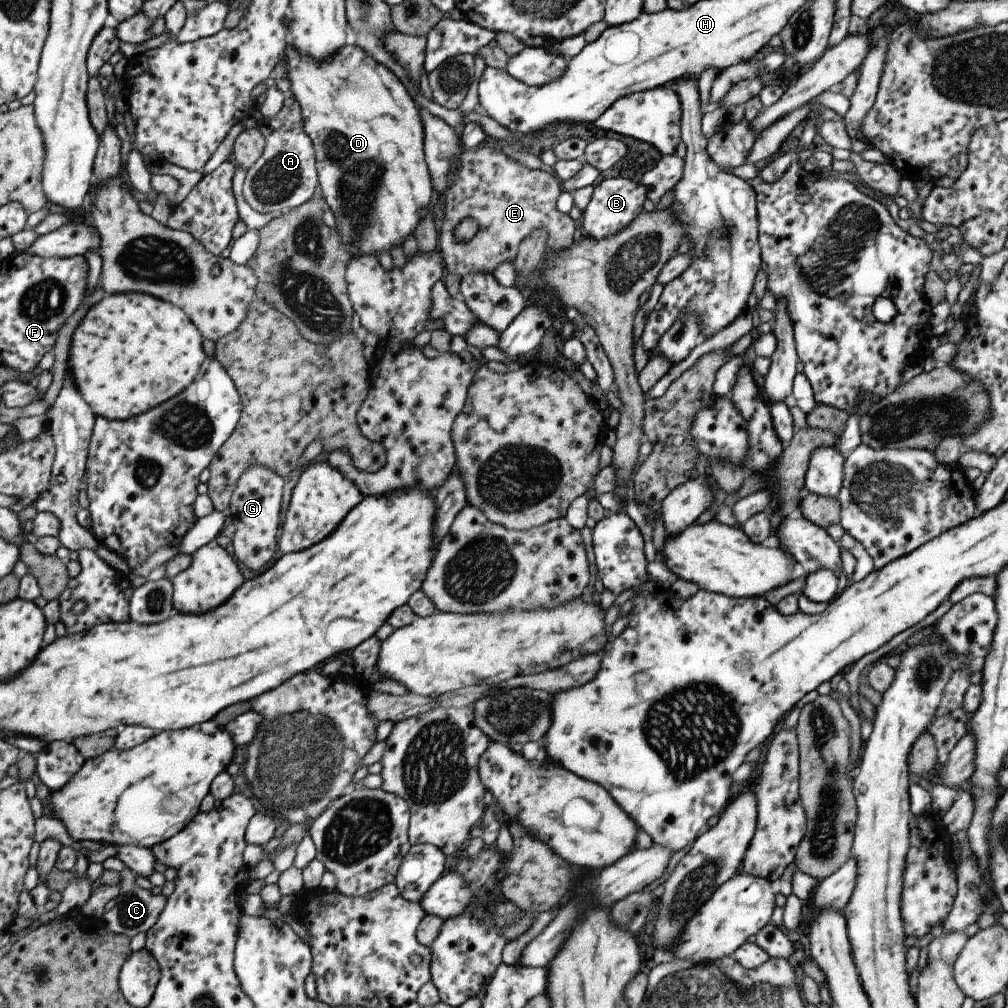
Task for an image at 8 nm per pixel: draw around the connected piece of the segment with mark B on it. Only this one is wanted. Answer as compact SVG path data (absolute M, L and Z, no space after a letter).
M622 177L602 180L600 184L595 184L592 200L583 210L582 228L588 232L587 236L592 236L595 240L614 236L643 211L646 198L646 186L642 183Z

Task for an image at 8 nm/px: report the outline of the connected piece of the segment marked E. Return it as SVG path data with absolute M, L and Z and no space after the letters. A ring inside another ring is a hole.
M416 104L416 108L420 110L420 118L422 118L424 127L425 159L432 178L434 193L437 195L436 198L442 194L441 196L446 202L444 204L444 221L439 234L438 250L441 253L442 260L444 260L444 268L450 274L458 274L458 276L464 277L466 274L474 272L493 273L498 264L513 262L522 240L532 230L544 228L544 226L548 230L547 250L564 250L564 248L568 248L572 244L574 241L575 220L568 214L560 212L556 207L556 200L564 190L560 180L550 169L529 169L523 163L506 155L506 153L486 146L472 148L472 150L468 150L466 147L462 148L460 136L442 118L430 114L420 104ZM456 160L460 162L460 168L458 168L458 172L454 176L454 182L448 182L452 162L456 162ZM464 218L474 218L478 222L478 226L480 226L478 234L470 242L460 242L454 236L454 228Z

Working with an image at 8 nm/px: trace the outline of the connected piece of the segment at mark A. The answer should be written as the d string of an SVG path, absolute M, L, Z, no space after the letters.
M288 93L281 110L272 118L262 118L257 127L264 136L262 156L246 172L242 193L250 206L261 214L282 212L298 207L320 188L314 146L302 126L302 110Z

